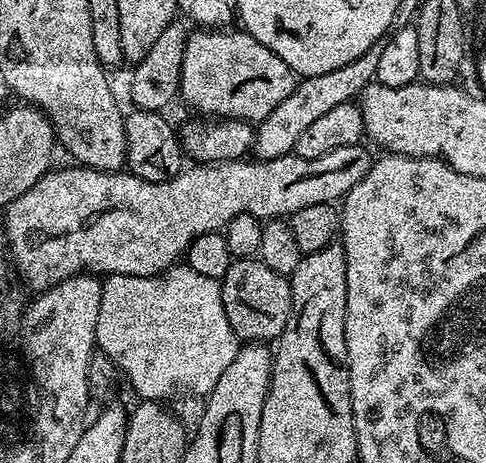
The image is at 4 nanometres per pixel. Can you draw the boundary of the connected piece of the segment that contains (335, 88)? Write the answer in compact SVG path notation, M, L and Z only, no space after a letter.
M384 40L371 43L369 50L359 59L351 59L351 63L343 63L335 71L327 71L327 75L311 75L301 77L294 84L291 95L271 111L262 121L256 122L253 134L252 156L258 161L270 161L280 157L290 156L296 150L299 138L303 136L303 131L315 123L322 115L327 115L327 111L332 111L334 107L339 107L339 103L347 103L360 98L361 93L369 84L376 82L379 71L379 59L383 56Z

